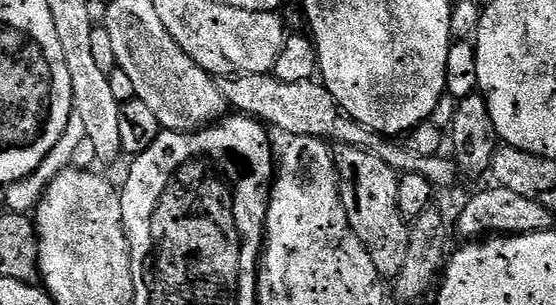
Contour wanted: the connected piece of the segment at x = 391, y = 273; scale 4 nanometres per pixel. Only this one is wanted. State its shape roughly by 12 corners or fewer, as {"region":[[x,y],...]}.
{"region":[[364,150],[334,152],[348,222],[372,266],[395,278],[410,224],[399,173]]}

